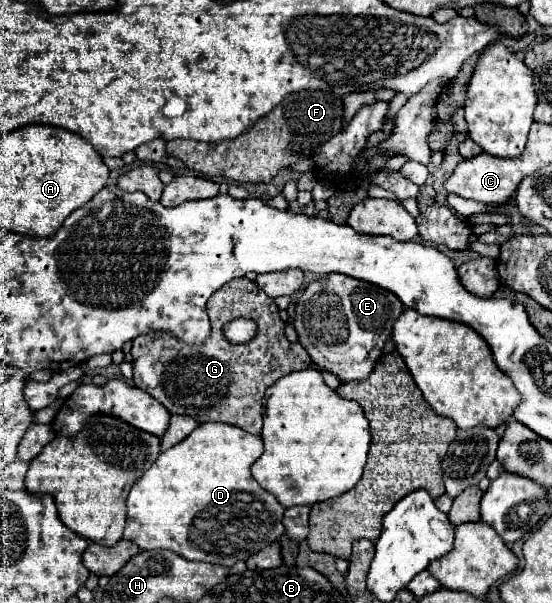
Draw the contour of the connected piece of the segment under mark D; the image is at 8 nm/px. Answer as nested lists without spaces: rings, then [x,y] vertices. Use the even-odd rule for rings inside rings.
[[[218,422],[200,424],[188,438],[174,448],[162,452],[156,462],[144,472],[144,476],[132,486],[126,506],[126,528],[124,540],[136,542],[142,550],[172,550],[188,560],[212,562],[222,566],[234,566],[238,560],[248,560],[252,552],[284,534],[284,506],[264,490],[250,474],[250,466],[262,456],[262,438],[244,432],[242,428]]]

